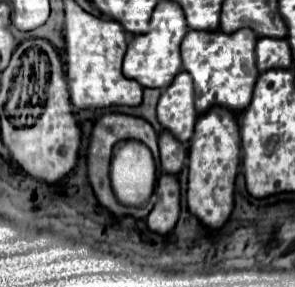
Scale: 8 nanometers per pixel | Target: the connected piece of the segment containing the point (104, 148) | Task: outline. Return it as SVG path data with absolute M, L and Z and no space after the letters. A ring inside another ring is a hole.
M107 113L107 115L103 115L103 117L95 123L95 127L93 127L91 145L89 145L89 151L87 151L89 181L91 181L91 187L93 187L93 191L95 191L97 199L99 199L99 203L101 203L103 207L107 207L113 215L117 215L117 217L121 217L121 215L131 215L131 217L135 217L135 219L143 219L143 217L149 215L153 203L147 203L147 205L143 205L143 207L125 207L125 205L121 205L121 203L115 199L115 195L113 195L113 191L111 191L111 183L109 183L111 149L113 149L113 145L115 145L117 141L125 141L125 139L137 139L137 141L145 143L145 145L153 151L153 155L155 155L155 159L157 159L157 153L159 153L159 151L157 151L157 133L155 133L155 129L153 129L145 119L141 119L141 117L129 117L129 115L121 115L121 113Z

